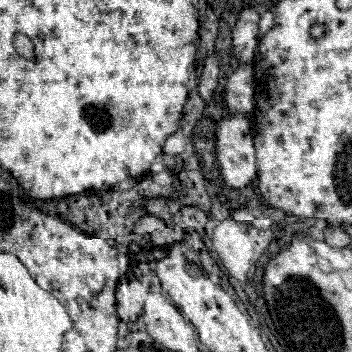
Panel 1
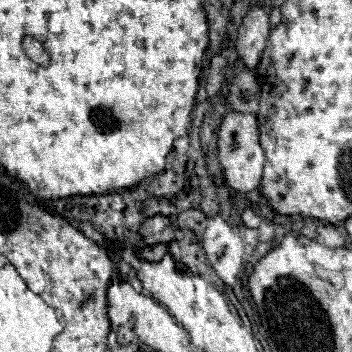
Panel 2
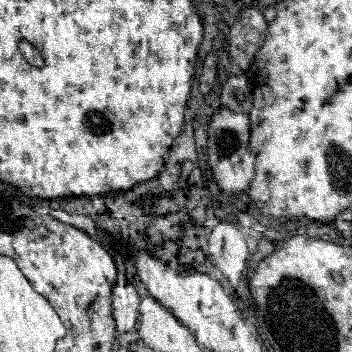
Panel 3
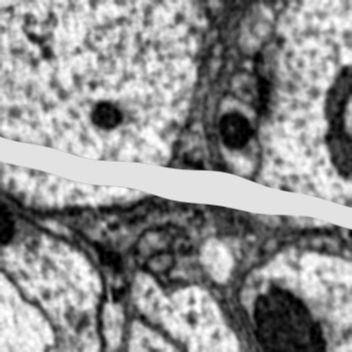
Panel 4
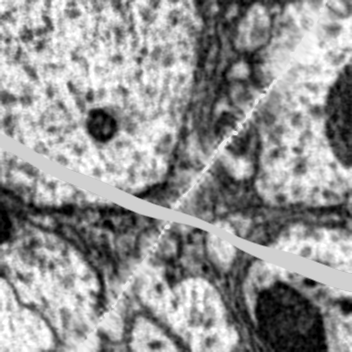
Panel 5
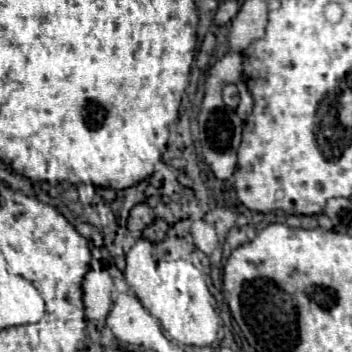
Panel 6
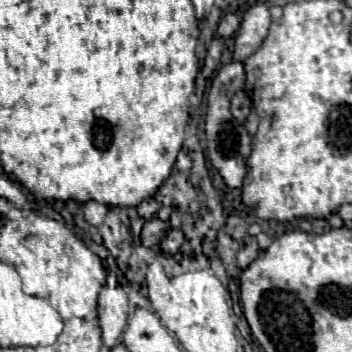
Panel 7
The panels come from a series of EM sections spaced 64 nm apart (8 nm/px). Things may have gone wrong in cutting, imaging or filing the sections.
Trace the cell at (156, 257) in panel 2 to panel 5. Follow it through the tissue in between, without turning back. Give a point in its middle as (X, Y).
(169, 250)

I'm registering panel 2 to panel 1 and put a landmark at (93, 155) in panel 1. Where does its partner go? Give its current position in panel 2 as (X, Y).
(101, 154)

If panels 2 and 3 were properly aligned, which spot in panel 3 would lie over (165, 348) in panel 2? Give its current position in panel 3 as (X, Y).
(171, 348)

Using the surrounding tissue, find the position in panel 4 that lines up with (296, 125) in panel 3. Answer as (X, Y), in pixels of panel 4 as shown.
(304, 118)

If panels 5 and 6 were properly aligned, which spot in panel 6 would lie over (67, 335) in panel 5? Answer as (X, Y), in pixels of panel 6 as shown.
(54, 303)

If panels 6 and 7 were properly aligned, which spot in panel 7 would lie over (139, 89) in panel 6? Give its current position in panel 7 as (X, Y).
(146, 103)

